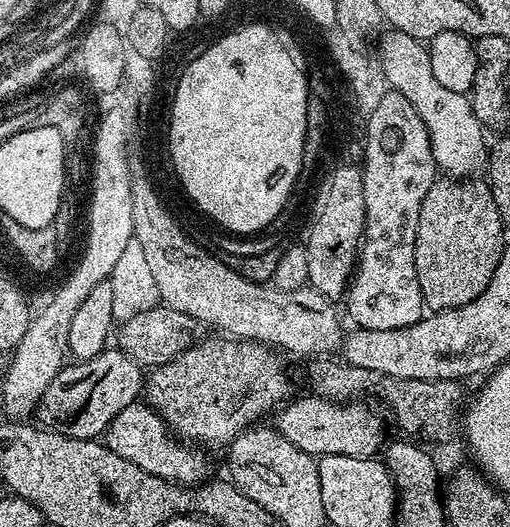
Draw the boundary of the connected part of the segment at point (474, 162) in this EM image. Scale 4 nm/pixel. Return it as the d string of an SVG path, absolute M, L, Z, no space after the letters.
M393 28L385 31L384 34L386 35L382 54L384 75L388 76L393 93L404 96L404 100L408 100L408 104L412 104L412 108L416 108L420 120L424 120L424 128L428 128L435 167L443 175L463 180L477 175L474 174L477 170L485 171L488 166L488 141L486 142L485 138L487 135L484 133L483 126L476 120L476 114L472 112L469 97L466 94L444 88L444 84L440 84L440 80L436 80L436 76L432 72L429 49L419 39L408 36L407 33L400 33Z

